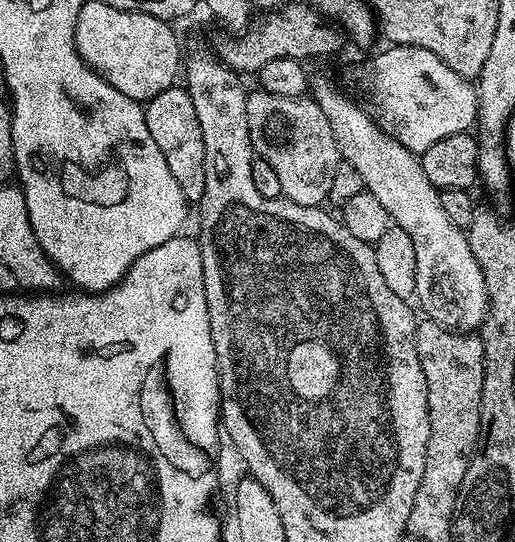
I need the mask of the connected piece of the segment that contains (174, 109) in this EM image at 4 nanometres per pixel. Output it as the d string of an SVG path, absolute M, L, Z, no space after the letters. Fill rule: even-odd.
M173 87L154 95L144 105L146 131L154 138L158 151L166 159L166 167L174 174L182 195L189 203L199 203L206 191L206 153L202 148L202 127L198 127L198 114L194 112L194 103L190 100L188 90Z

